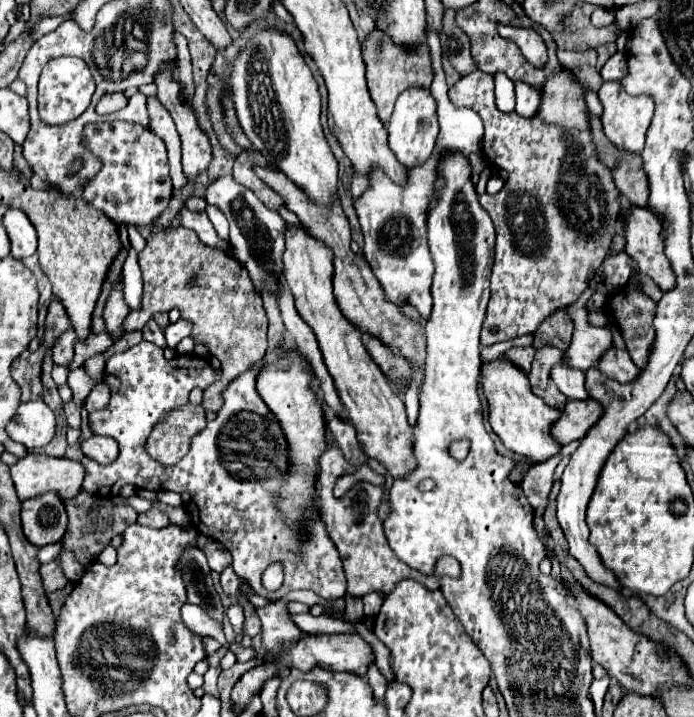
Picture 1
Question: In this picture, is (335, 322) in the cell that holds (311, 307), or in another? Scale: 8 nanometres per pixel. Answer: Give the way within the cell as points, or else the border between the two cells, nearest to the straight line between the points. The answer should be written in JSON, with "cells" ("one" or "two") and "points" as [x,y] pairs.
{"cells":"one","points":[[320,318]]}

